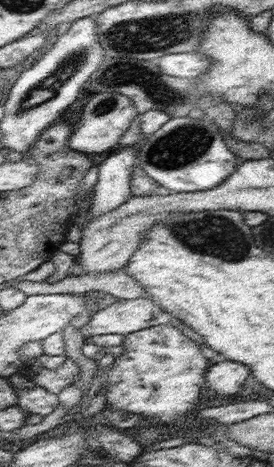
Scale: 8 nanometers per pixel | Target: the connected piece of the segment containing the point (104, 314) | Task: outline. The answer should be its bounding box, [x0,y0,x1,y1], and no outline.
[78,296,204,343]

